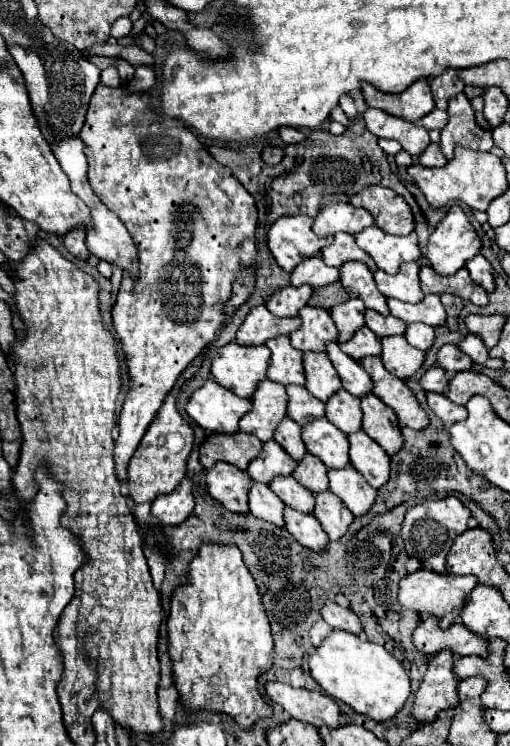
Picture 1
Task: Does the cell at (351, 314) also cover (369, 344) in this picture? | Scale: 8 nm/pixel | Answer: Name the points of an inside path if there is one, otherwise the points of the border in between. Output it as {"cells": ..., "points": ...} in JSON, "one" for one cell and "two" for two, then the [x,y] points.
{"cells":"two","points":[[338,343],[349,341],[349,339],[351,339],[351,337],[354,335],[354,332],[357,331],[358,328],[363,327],[363,325],[365,324]]}

